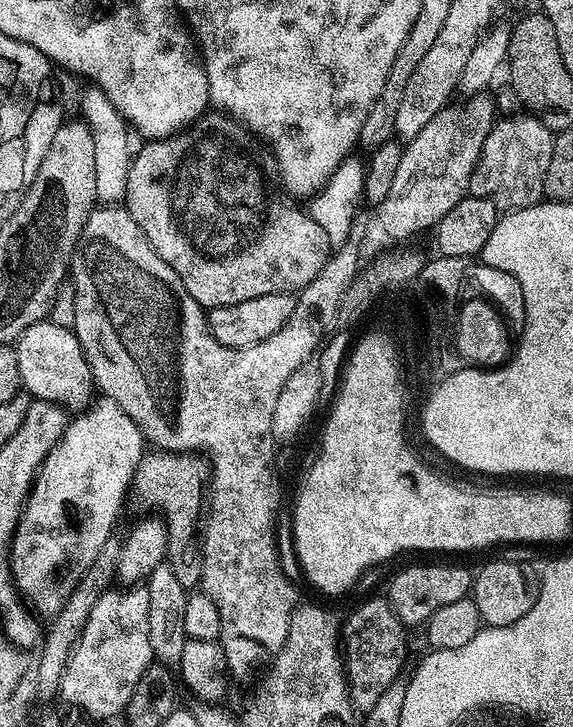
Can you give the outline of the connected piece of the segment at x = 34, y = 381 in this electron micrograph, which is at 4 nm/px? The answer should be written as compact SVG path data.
M41 322L27 328L14 347L18 354L18 371L22 374L22 388L29 397L48 400L65 410L83 410L93 403L92 371L71 328Z

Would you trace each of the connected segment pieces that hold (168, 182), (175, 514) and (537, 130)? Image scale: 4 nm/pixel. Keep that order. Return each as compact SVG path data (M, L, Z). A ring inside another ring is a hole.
M212 110L175 136L148 140L142 151L131 157L123 207L128 209L134 222L138 222L162 262L170 265L178 278L182 278L182 286L186 286L190 298L205 310L234 306L234 302L262 298L262 294L299 293L318 278L322 266L326 266L334 251L330 238L326 238L318 222L281 192L273 165L260 161L259 147L257 137L239 120ZM220 220L253 220L260 225L253 240L246 241L233 252L224 252L220 245Z
M163 450L149 451L136 466L136 472L132 475L130 483L131 495L140 499L144 508L153 508L153 513L162 517L163 524L168 528L168 555L167 559L172 560L171 575L182 584L187 590L192 590L200 583L200 561L202 559L198 547L198 521L202 516L202 496L200 491L206 488L206 464L199 455L181 454L179 452L165 452Z
M523 115L512 116L509 120L497 119L468 183L468 195L486 198L504 212L517 212L545 199L544 179L550 166L554 133L535 116Z

